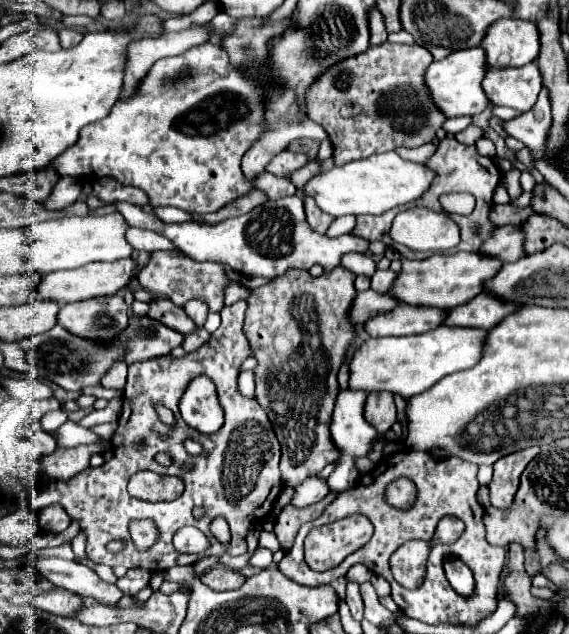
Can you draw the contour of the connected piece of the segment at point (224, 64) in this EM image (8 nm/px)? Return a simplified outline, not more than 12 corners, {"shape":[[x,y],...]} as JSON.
{"shape":[[206,42],[158,60],[52,166],[154,208],[216,212],[244,180],[266,86]]}

